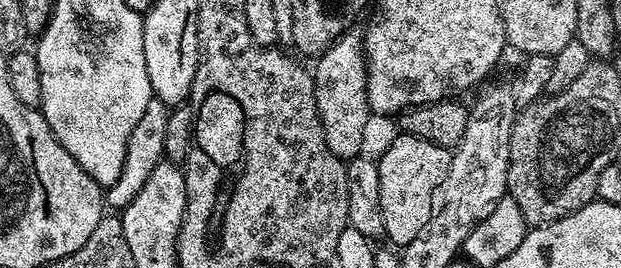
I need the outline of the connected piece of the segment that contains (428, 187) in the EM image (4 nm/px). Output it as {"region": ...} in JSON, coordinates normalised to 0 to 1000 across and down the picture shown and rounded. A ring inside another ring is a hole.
{"region":[[[644,496],[623,545],[617,578],[609,578],[614,657],[614,821],[617,866],[631,922],[647,925],[659,910],[684,851],[697,761],[697,716],[717,657],[726,608],[728,563],[717,545],[691,537],[663,500]]]}

